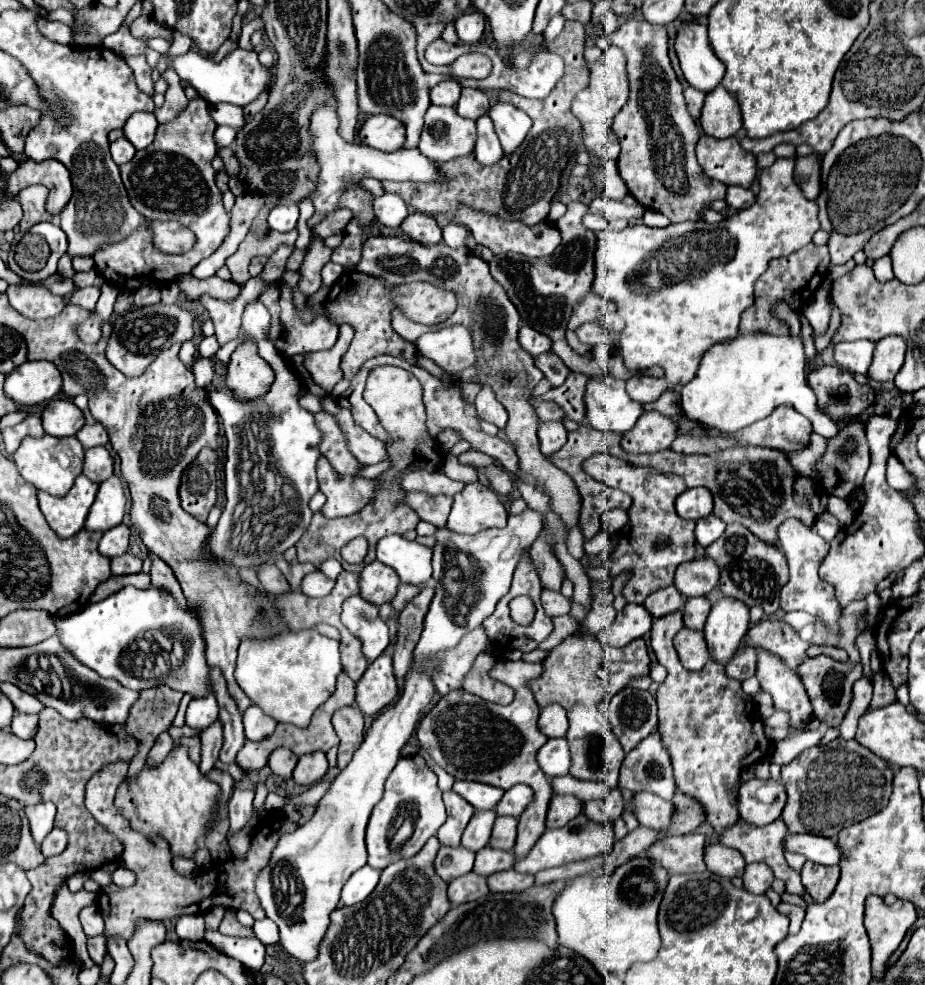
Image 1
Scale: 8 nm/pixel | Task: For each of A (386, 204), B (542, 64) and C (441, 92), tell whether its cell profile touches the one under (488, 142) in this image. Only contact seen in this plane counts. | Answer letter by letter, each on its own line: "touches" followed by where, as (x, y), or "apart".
A: apart
B: apart
C: apart

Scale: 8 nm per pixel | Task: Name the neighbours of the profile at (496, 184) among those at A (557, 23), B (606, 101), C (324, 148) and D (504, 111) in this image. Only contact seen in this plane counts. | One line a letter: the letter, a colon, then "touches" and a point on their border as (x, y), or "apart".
A: touches (558, 35)
B: touches (573, 113)
C: touches (423, 182)
D: touches (525, 113)

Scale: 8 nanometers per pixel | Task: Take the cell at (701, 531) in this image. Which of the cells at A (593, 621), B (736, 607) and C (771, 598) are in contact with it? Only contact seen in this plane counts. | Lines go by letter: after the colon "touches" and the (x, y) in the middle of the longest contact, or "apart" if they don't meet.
A: touches (693, 532)
B: apart
C: touches (717, 538)

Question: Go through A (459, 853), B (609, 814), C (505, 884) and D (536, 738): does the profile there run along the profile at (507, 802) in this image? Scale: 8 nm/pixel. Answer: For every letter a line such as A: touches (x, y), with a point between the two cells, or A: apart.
A: apart
B: apart
C: apart
D: touches (529, 787)

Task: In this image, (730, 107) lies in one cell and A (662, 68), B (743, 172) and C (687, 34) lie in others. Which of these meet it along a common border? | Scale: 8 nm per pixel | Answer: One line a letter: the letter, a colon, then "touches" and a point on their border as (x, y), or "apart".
A: touches (699, 127)
B: touches (719, 139)
C: touches (712, 89)

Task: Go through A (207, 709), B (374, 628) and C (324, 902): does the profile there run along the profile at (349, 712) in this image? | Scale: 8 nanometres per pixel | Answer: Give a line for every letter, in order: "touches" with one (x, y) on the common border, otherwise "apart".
A: apart
B: apart
C: touches (354, 751)

